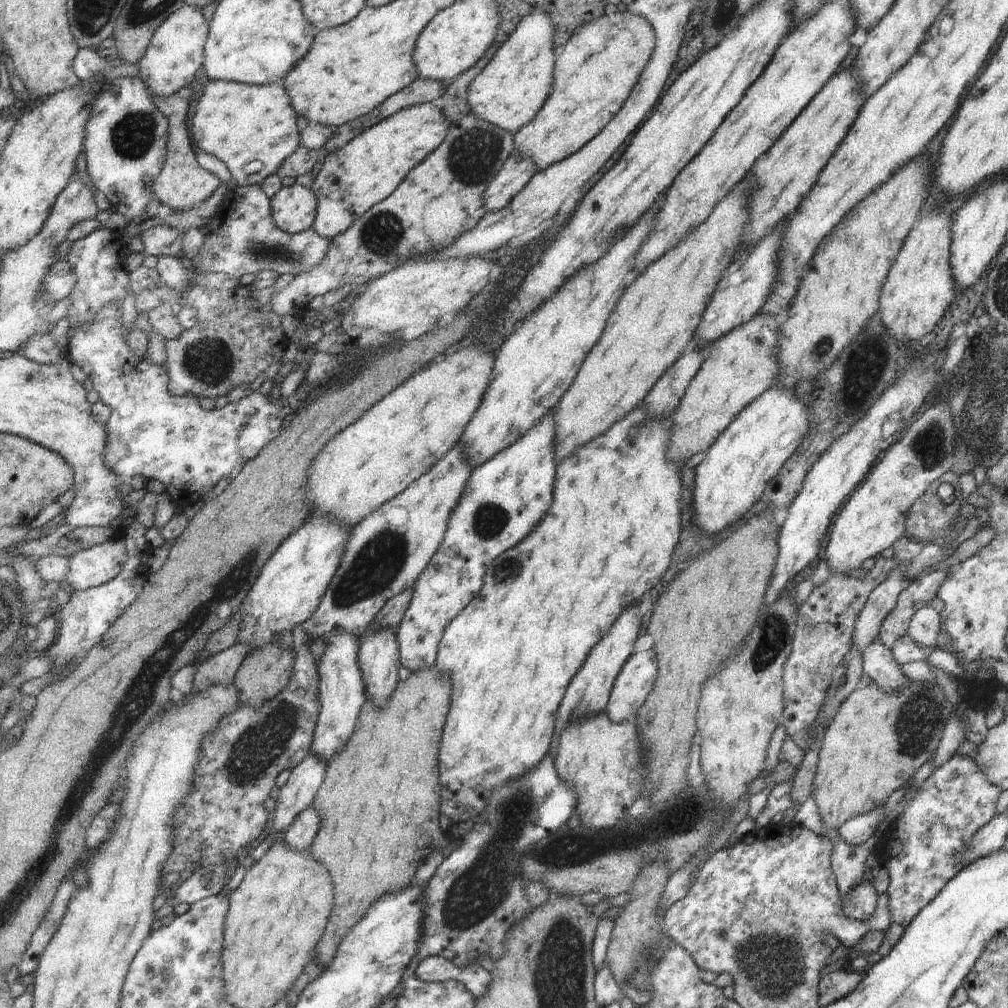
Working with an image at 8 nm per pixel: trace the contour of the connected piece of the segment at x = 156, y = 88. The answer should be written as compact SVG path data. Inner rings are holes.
M185 5L169 18L155 31L151 46L147 49L145 58L140 60L140 78L149 90L157 96L167 98L187 88L197 72L204 66L205 43L208 41L210 22L205 20L200 8Z

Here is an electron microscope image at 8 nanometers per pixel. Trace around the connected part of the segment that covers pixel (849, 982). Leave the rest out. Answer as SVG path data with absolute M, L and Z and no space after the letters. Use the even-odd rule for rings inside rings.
M866 968L860 971L834 971L821 977L818 982L817 1006L824 1007L835 1002L859 986L865 976Z

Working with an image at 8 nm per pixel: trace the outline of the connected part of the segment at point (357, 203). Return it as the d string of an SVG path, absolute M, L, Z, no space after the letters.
M425 103L386 118L341 150L328 153L311 186L320 202L314 224L317 234L336 238L349 230L365 212L387 200L408 174L445 142L451 128L451 120L438 104Z

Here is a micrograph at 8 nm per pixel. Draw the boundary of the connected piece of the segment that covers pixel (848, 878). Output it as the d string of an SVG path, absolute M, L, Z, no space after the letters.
M873 834L862 844L849 846L841 838L837 838L831 847L829 854L829 866L835 876L837 890L840 898L845 898L847 892L851 892L863 878L863 866L869 853L875 851L878 838Z

